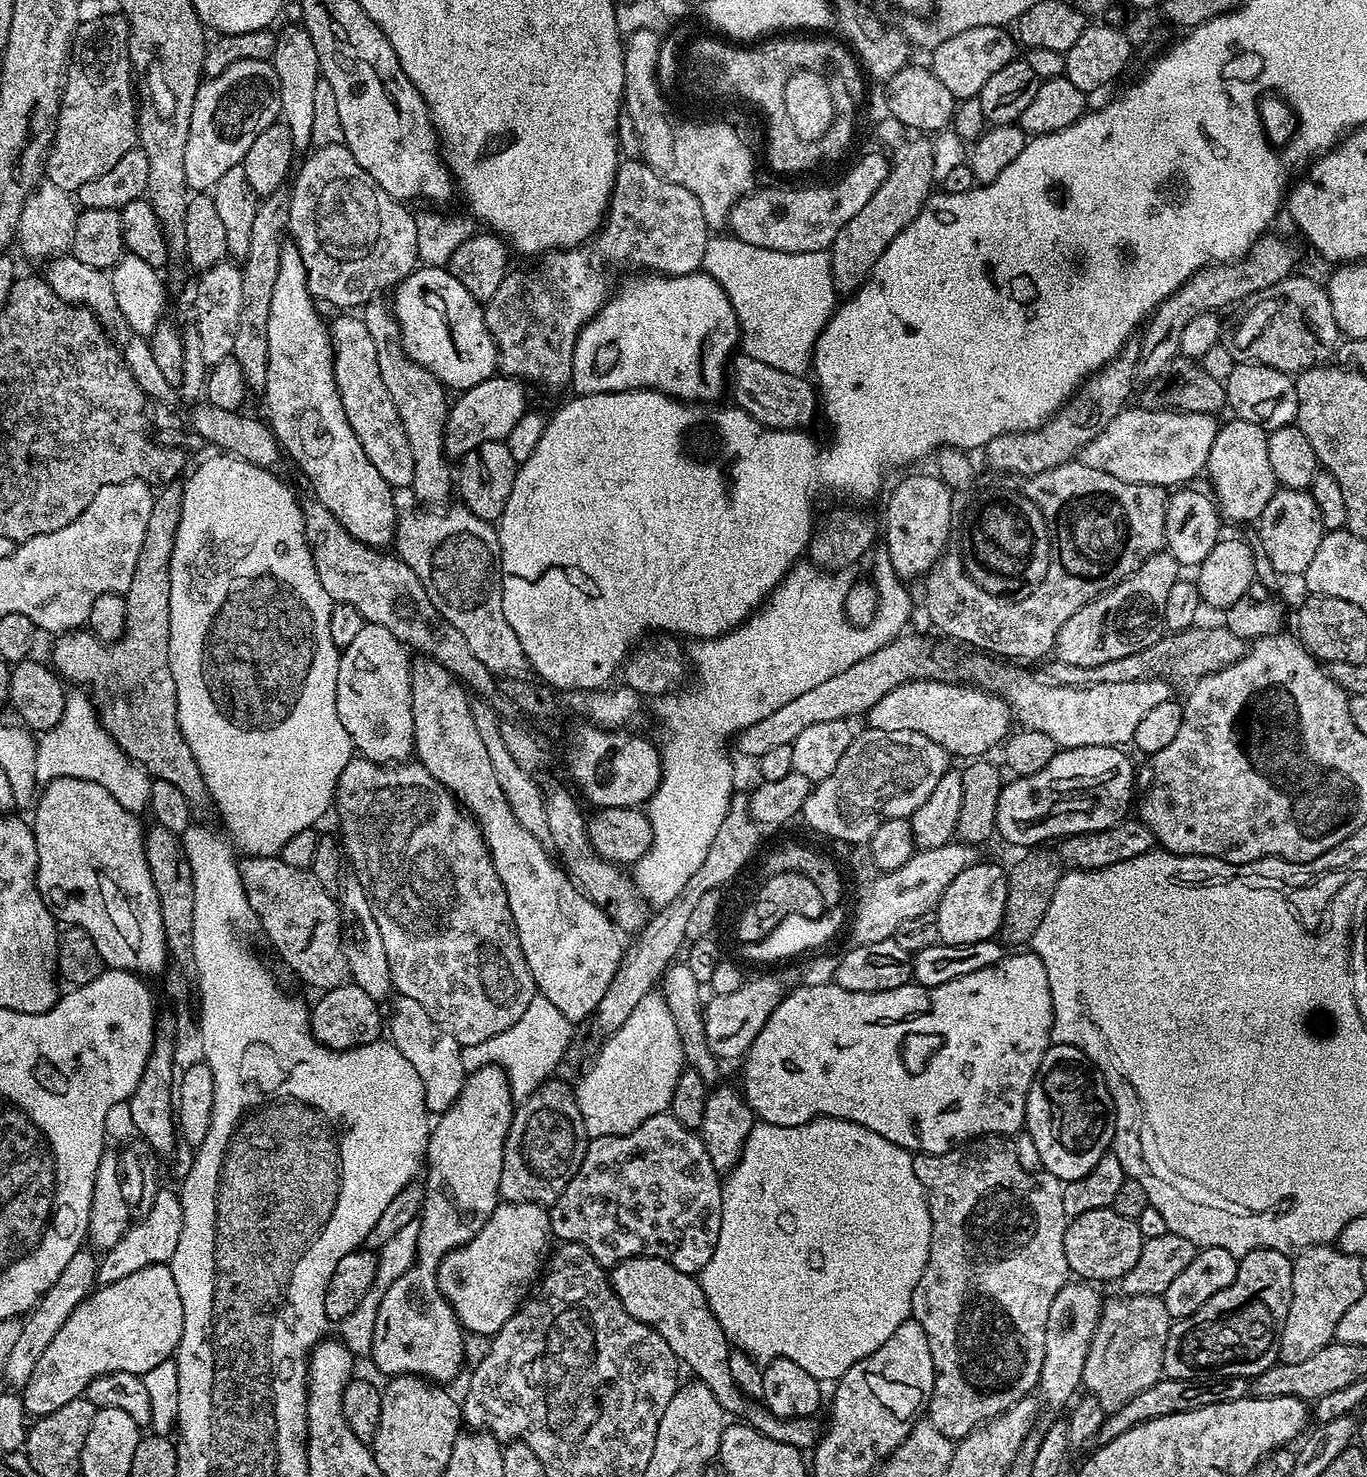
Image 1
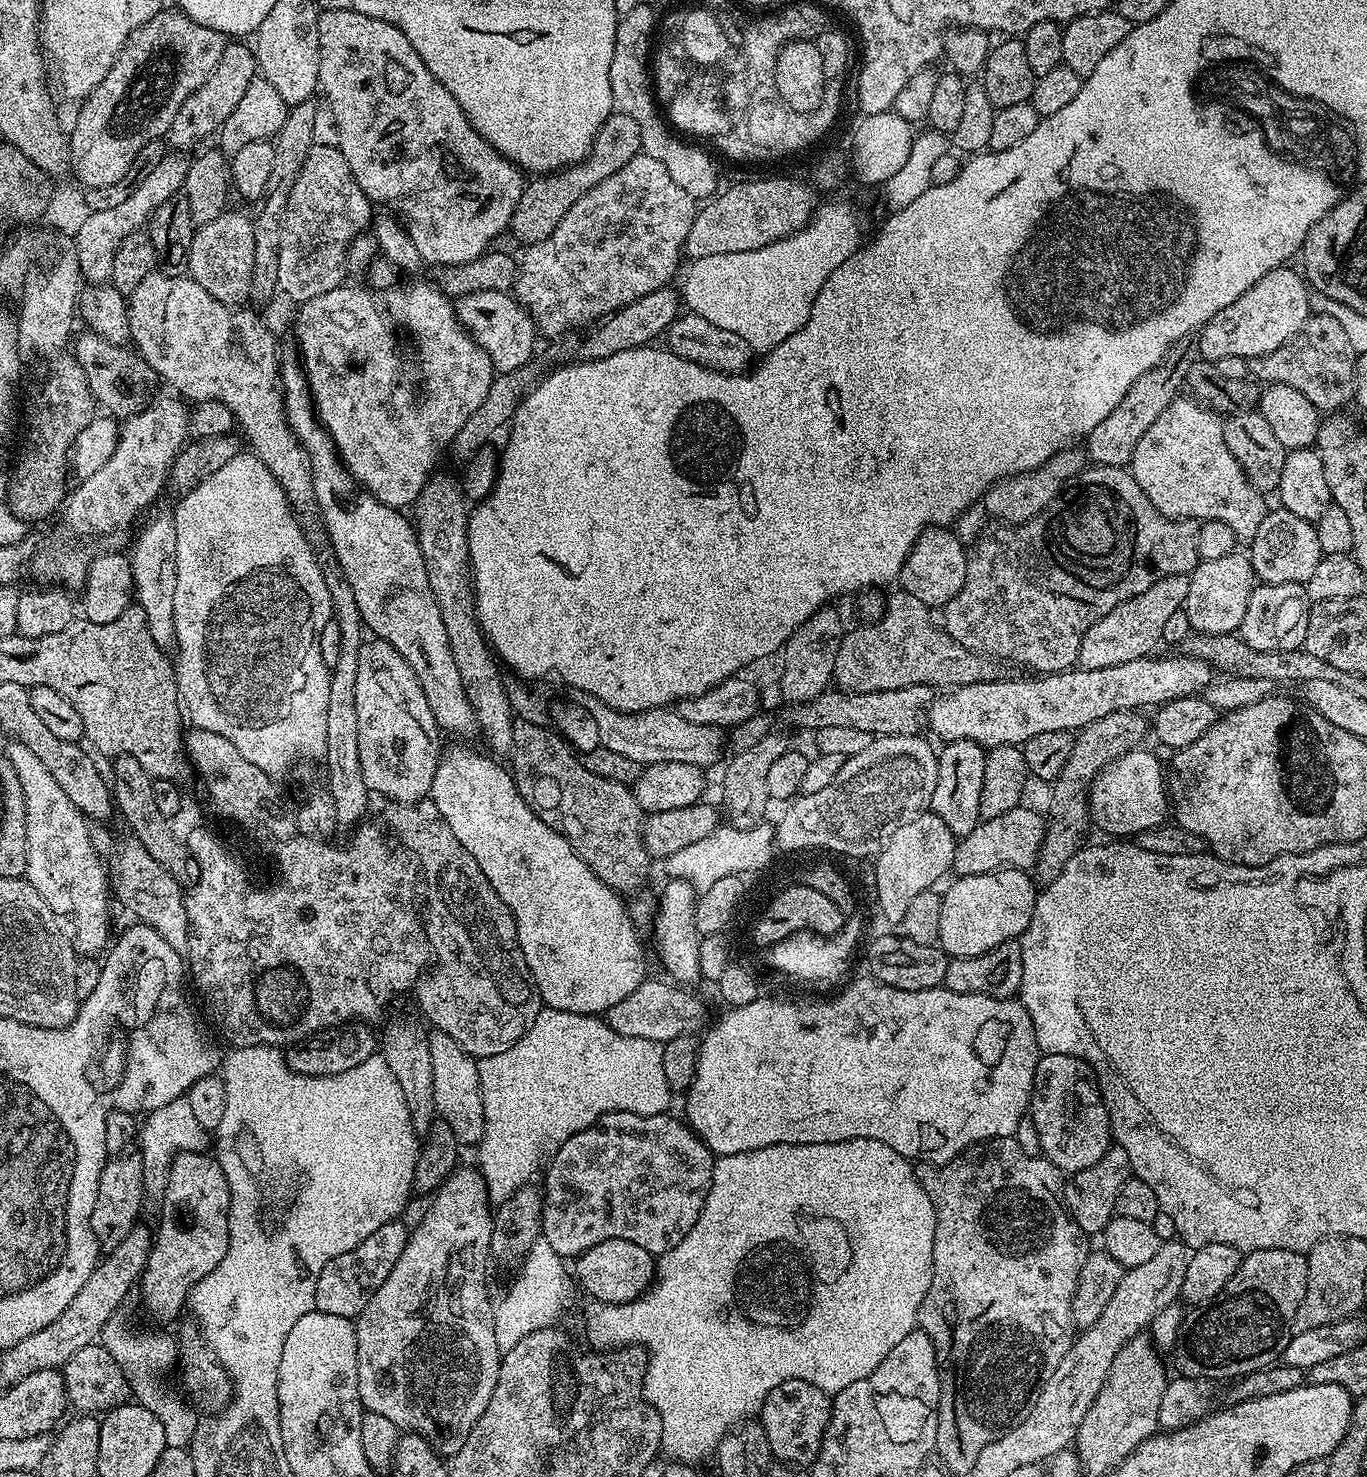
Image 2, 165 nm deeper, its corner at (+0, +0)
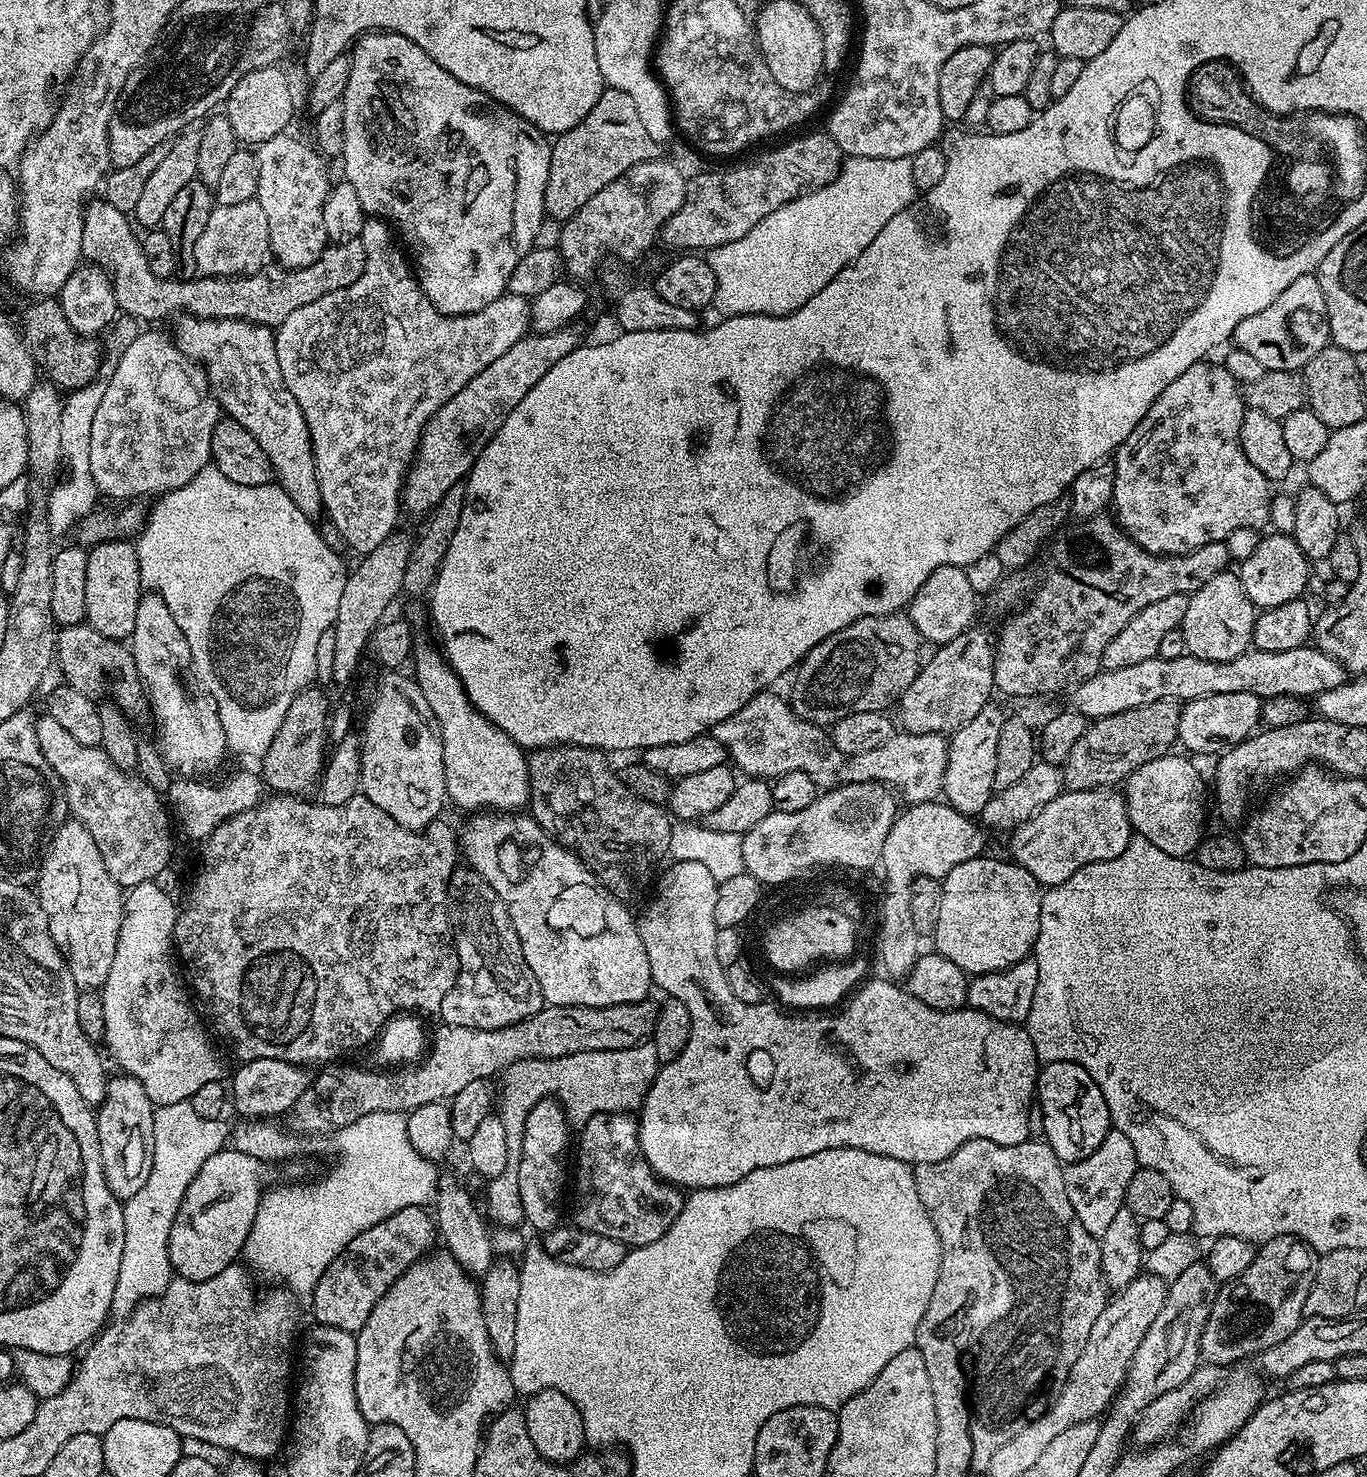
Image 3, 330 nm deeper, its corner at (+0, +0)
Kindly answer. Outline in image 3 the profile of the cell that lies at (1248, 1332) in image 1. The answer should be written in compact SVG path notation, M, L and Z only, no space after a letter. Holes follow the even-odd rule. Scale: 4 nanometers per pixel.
M1279 1236L1273 1240L1265 1240L1256 1248L1256 1256L1238 1274L1238 1278L1219 1285L1216 1301L1206 1319L1200 1342L1200 1355L1209 1364L1236 1364L1247 1356L1259 1357L1270 1346L1278 1346L1282 1338L1290 1338L1294 1330L1298 1330L1301 1320L1305 1319L1304 1307L1306 1294L1310 1290L1312 1280L1316 1277L1316 1262L1318 1256L1303 1240L1294 1236Z

